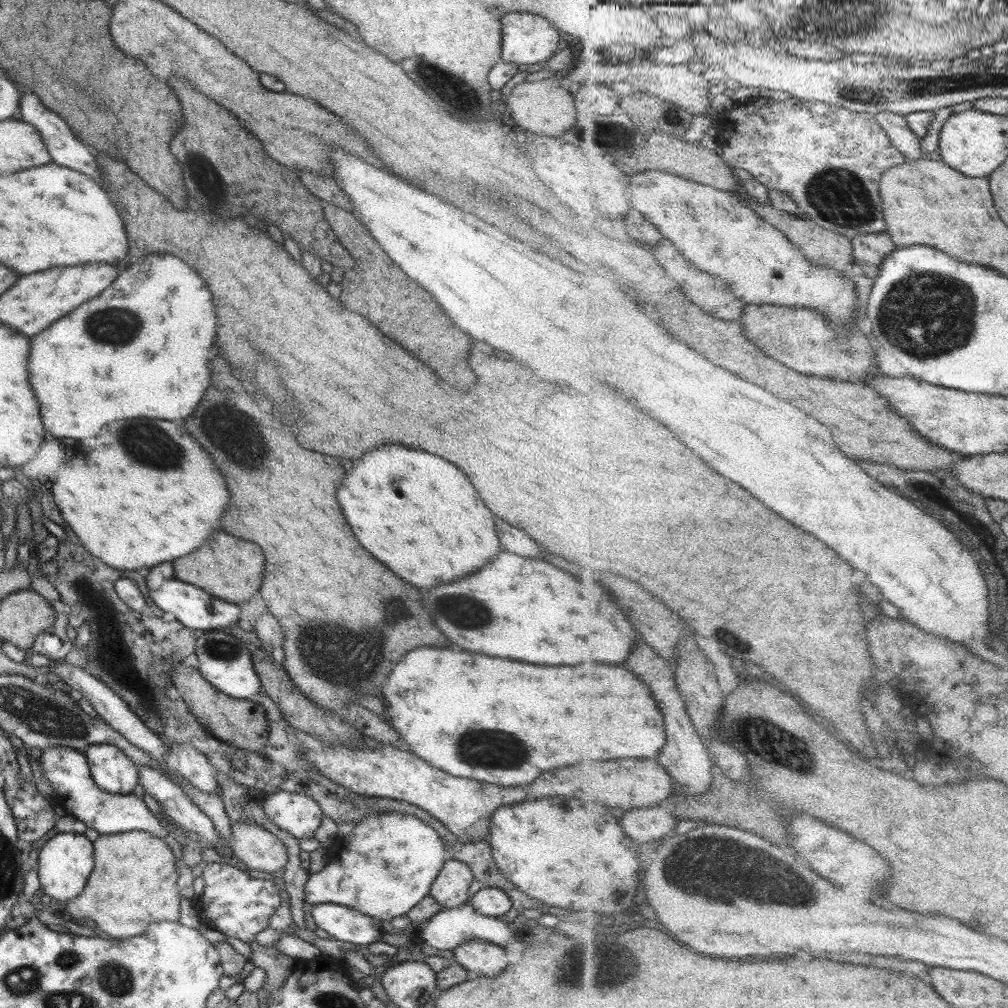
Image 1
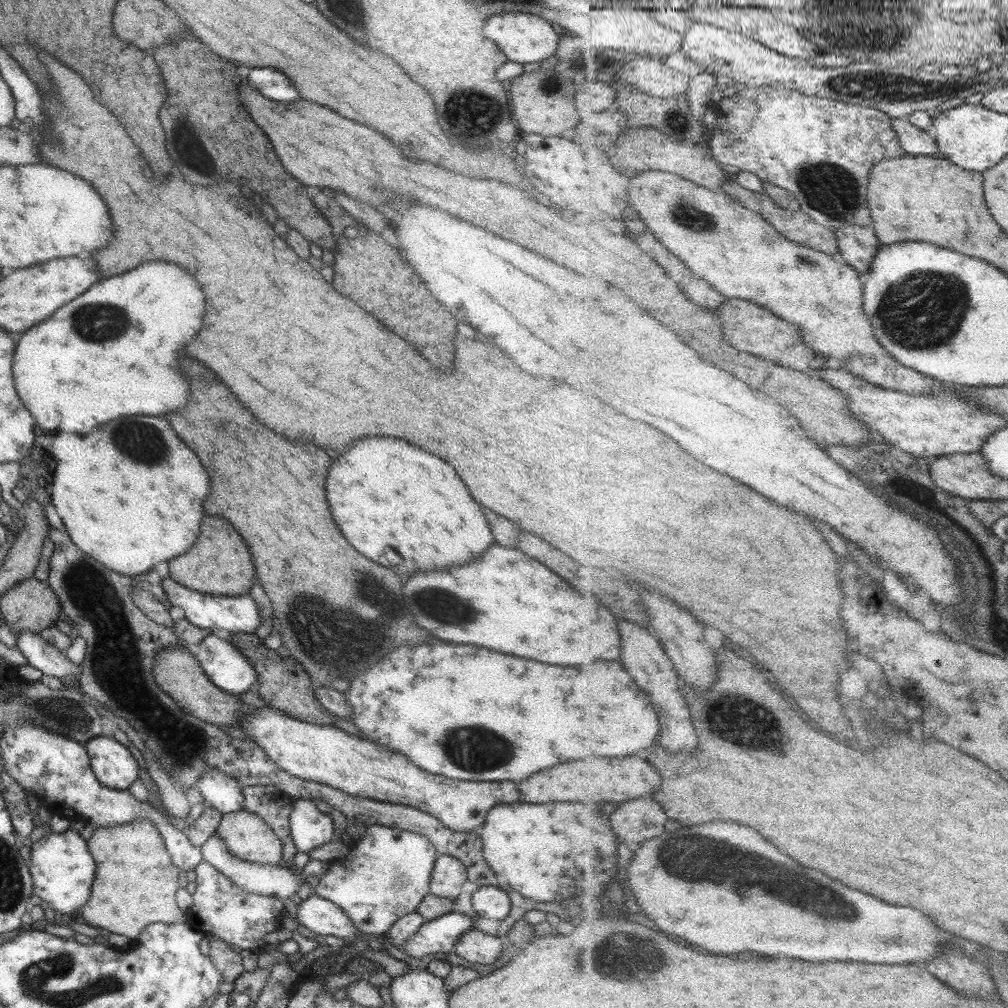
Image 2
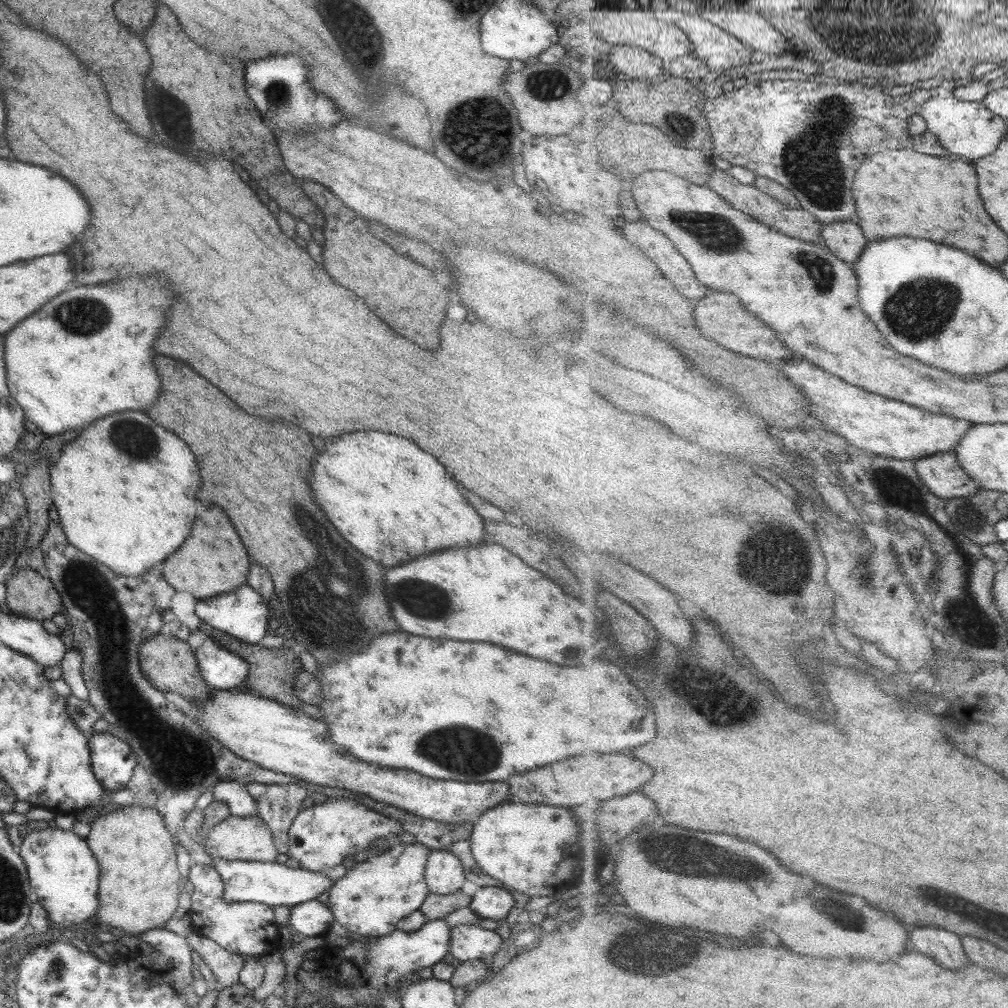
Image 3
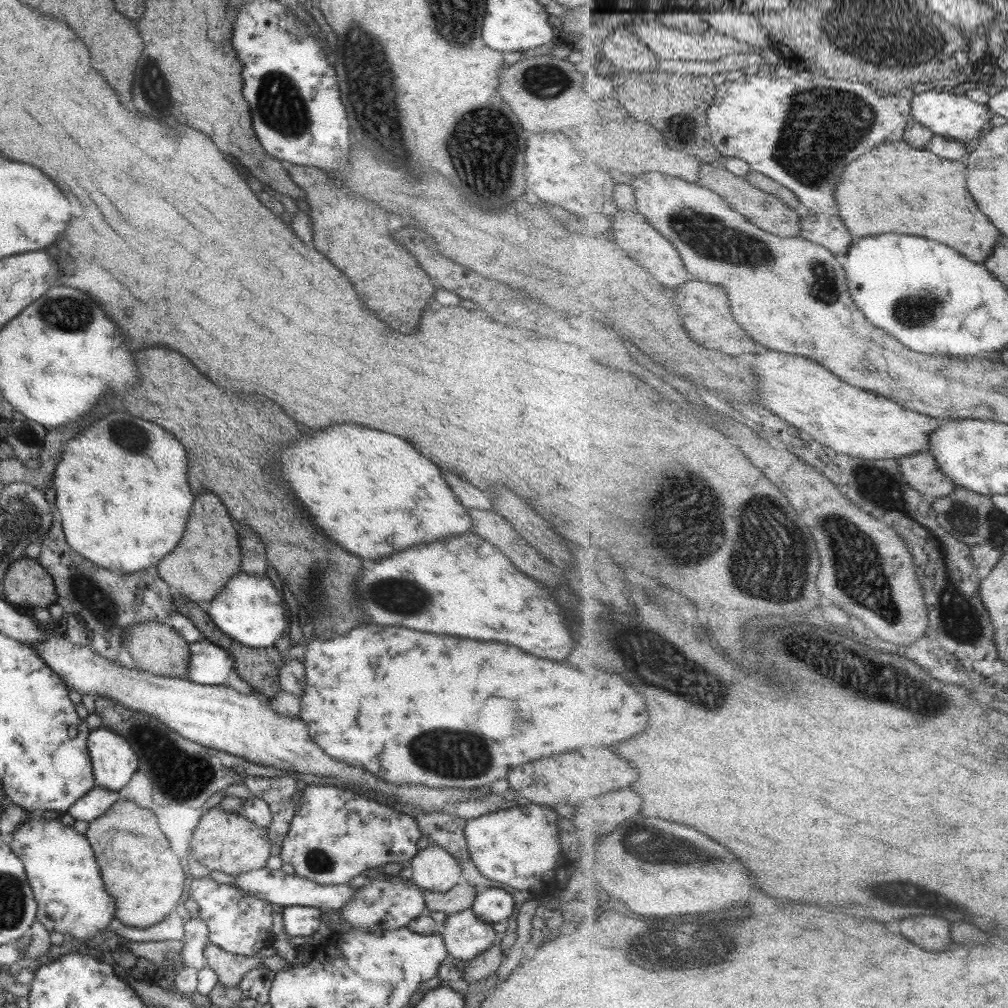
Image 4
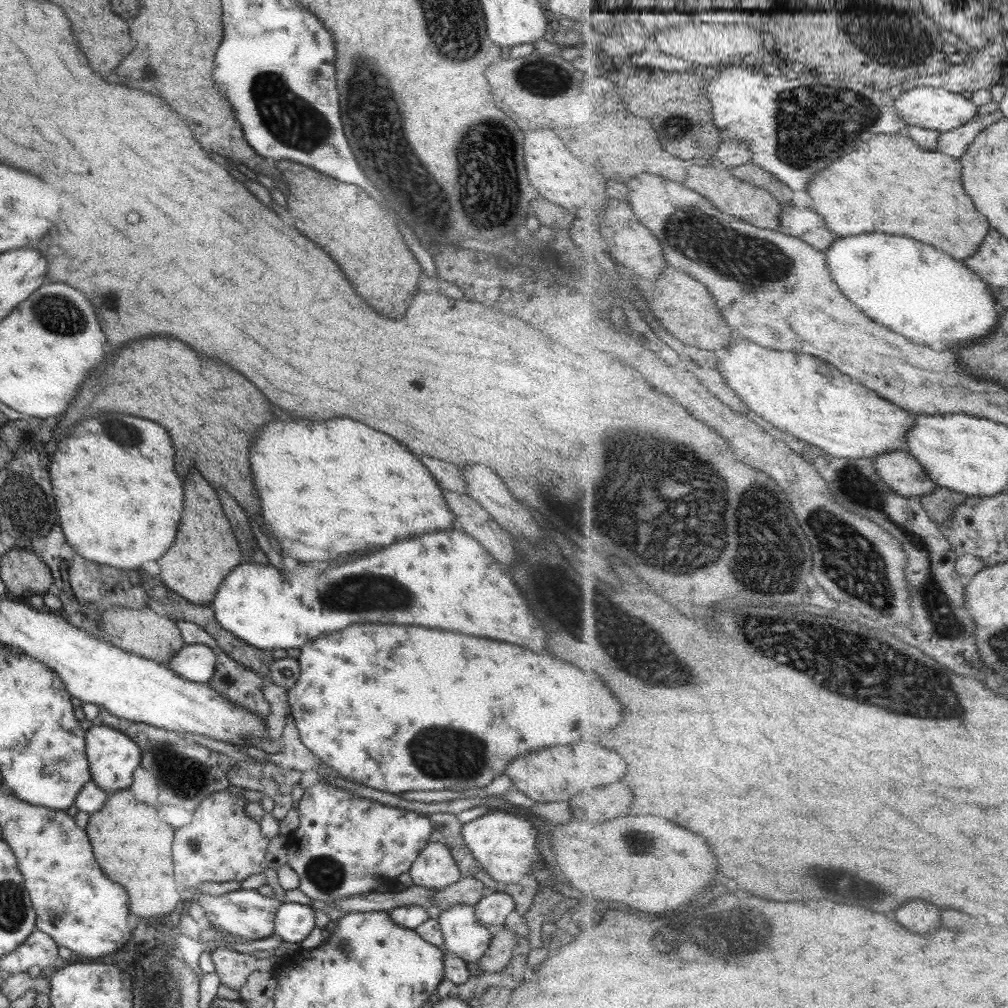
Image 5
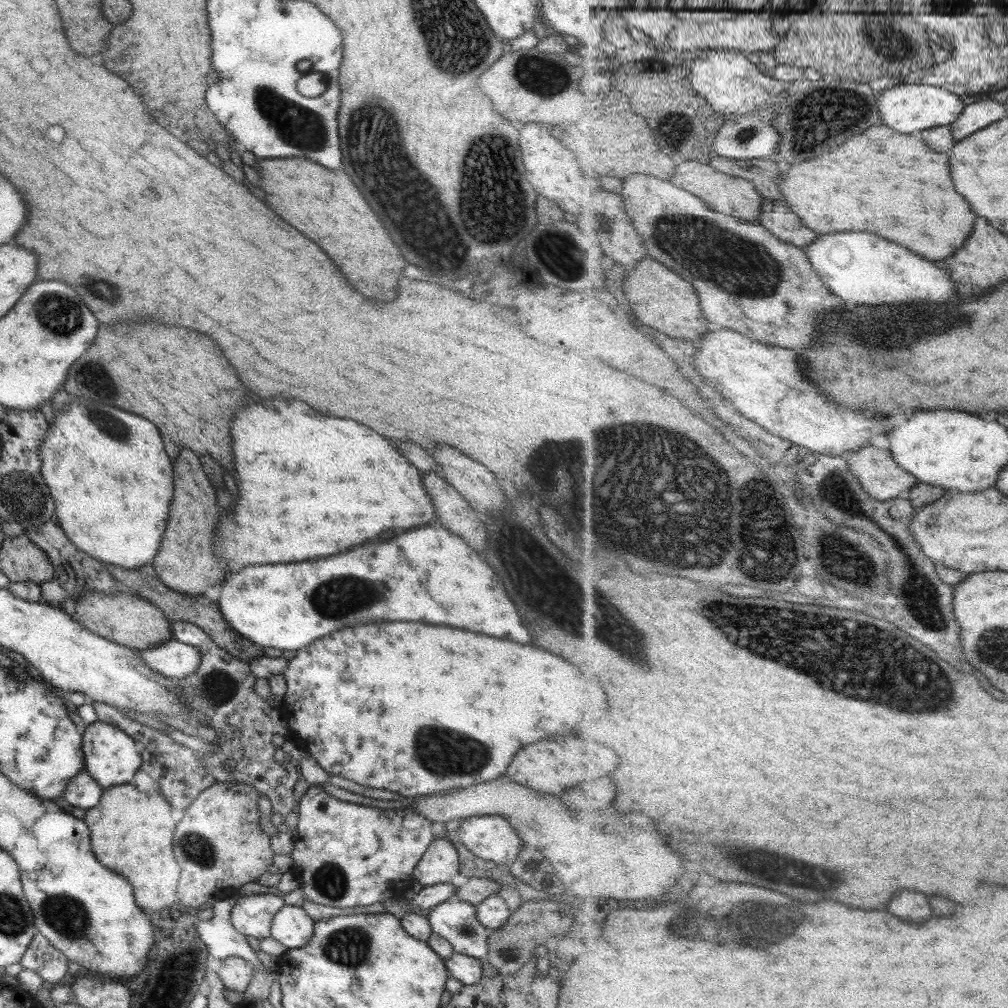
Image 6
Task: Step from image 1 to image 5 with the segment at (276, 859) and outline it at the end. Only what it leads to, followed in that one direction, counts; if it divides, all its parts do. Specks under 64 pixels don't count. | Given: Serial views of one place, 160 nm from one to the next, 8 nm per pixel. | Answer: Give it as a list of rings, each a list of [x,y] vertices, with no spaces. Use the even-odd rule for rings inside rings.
[[[221,790],[219,792],[214,792],[210,794],[207,798],[204,798],[193,811],[191,822],[188,822],[185,826],[181,828],[175,829],[175,834],[173,835],[172,845],[170,846],[173,858],[173,872],[175,872],[175,880],[179,882],[176,886],[180,890],[193,890],[195,888],[199,888],[202,882],[229,882],[229,880],[242,881],[247,878],[247,876],[251,876],[251,874],[259,874],[263,872],[266,868],[266,846],[268,845],[268,838],[264,837],[260,833],[260,826],[258,822],[251,820],[244,812],[243,805],[245,804],[245,800],[242,796],[239,795],[231,795],[231,793],[227,793],[227,790]]]

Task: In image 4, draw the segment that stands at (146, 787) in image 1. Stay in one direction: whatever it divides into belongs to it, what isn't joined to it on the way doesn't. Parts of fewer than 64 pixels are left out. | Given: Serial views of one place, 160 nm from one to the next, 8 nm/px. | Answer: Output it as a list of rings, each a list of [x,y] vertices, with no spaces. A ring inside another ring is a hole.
[[[267,867],[237,873],[233,876],[232,886],[249,897],[266,900],[272,906],[308,906],[322,911],[325,909],[339,910],[355,890],[353,882],[345,882],[343,885],[335,884],[335,886],[319,886],[312,880],[295,874],[285,874],[280,869],[272,870]]]

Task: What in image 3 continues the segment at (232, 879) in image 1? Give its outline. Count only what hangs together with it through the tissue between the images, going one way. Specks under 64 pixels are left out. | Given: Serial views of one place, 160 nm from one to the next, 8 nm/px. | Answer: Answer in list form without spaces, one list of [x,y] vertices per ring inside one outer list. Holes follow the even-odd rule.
[[[197,863],[191,864],[189,872],[184,880],[191,882],[193,886],[193,892],[190,894],[189,914],[195,921],[195,931],[197,934],[212,940],[221,948],[238,955],[246,954],[252,957],[259,957],[281,948],[281,943],[278,937],[279,923],[275,922],[276,920],[272,906],[263,903],[255,903],[253,901],[226,901],[223,897],[223,881],[220,879],[218,872],[215,872],[215,869],[210,865]]]

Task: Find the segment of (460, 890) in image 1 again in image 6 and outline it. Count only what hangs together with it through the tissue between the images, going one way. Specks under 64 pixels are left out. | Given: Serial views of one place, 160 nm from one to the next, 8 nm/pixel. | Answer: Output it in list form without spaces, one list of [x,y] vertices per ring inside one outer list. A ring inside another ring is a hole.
[[[433,838],[413,868],[412,881],[421,887],[446,884],[451,883],[455,874],[458,874],[455,848],[447,838]]]

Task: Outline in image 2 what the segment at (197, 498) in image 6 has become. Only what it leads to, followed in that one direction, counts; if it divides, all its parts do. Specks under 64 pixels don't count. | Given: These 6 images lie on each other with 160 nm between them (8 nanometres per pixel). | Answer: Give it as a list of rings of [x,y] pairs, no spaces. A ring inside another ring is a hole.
[[[207,516],[201,522],[201,530],[195,546],[187,554],[169,562],[168,576],[189,590],[229,597],[247,594],[251,584],[256,582],[256,578],[253,580],[255,570],[253,570],[251,554],[245,542],[241,540],[241,536],[225,520],[207,518]]]

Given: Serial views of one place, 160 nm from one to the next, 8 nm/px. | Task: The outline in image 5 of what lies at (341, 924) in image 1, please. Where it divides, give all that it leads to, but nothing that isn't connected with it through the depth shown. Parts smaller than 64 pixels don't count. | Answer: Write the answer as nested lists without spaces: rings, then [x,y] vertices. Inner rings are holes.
[[[281,902],[274,916],[272,934],[285,942],[300,943],[313,930],[313,912],[309,905]]]

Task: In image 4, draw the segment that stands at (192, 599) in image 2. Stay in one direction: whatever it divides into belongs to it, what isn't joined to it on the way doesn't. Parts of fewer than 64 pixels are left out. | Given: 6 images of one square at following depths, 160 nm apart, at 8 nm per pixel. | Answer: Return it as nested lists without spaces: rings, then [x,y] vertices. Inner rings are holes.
[[[237,574],[233,576],[225,583],[225,586],[221,586],[215,598],[205,606],[205,611],[221,633],[229,638],[235,638],[238,644],[251,646],[251,648],[273,647],[284,633],[283,628],[287,627],[281,599],[265,575]]]

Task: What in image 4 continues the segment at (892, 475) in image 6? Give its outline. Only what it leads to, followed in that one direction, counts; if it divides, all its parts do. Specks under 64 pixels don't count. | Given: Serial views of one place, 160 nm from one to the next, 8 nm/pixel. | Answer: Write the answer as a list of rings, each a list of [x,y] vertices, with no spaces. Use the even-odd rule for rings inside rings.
[[[929,450],[899,458],[900,469],[907,482],[930,499],[951,496],[958,484],[939,466]]]

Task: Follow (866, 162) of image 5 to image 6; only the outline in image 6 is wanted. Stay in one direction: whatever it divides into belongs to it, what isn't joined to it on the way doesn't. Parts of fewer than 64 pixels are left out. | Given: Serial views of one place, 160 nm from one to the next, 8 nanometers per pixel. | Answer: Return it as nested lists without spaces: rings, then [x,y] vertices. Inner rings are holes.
[[[873,126],[873,130],[847,140],[825,156],[795,164],[789,172],[783,170],[780,178],[785,201],[810,229],[820,235],[839,230],[869,230],[899,242],[931,261],[950,258],[965,246],[977,218],[969,202],[953,186],[949,156],[933,152],[919,134],[902,134],[889,126]]]

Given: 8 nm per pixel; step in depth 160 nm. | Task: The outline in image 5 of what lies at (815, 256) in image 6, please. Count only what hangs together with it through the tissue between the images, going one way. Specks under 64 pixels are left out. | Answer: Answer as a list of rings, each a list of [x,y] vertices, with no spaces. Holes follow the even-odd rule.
[[[873,232],[837,237],[825,254],[831,274],[843,294],[869,318],[875,318],[875,322],[883,322],[883,326],[911,338],[911,342],[931,346],[933,350],[951,350],[975,342],[977,338],[989,336],[999,326],[997,304],[987,281],[965,266],[963,261],[955,261],[955,258],[943,254],[943,250],[931,244],[917,242],[905,236]]]

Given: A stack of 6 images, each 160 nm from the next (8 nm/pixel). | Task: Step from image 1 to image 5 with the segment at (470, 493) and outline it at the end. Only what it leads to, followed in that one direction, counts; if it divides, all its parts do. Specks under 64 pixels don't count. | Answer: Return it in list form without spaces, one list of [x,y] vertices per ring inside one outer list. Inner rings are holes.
[[[333,418],[329,422],[307,422],[307,420],[291,420],[291,422],[269,422],[259,438],[257,444],[251,450],[251,470],[253,476],[257,474],[257,478],[253,478],[257,490],[259,490],[259,498],[261,498],[261,512],[263,512],[263,520],[267,526],[269,536],[275,540],[275,544],[279,548],[275,548],[281,556],[291,556],[299,562],[305,560],[333,560],[339,554],[349,554],[349,552],[357,552],[357,550],[365,550],[369,546],[369,552],[379,550],[383,546],[389,546],[391,542],[403,540],[403,538],[411,538],[415,534],[425,534],[433,530],[448,530],[454,528],[455,516],[448,509],[446,500],[443,498],[442,490],[437,488],[436,482],[431,482],[431,474],[425,470],[425,466],[413,456],[409,454],[403,446],[399,446],[393,438],[389,438],[387,434],[381,434],[361,422],[353,422],[349,418]]]

